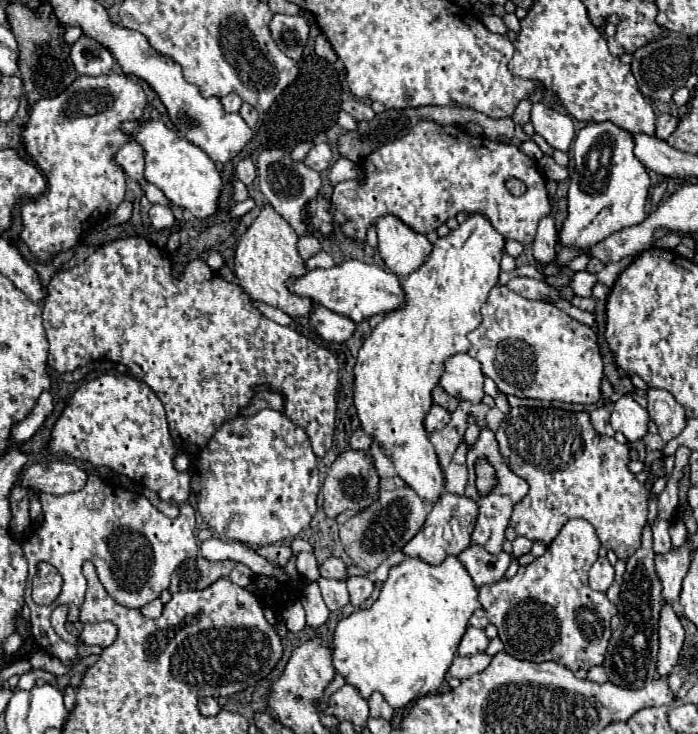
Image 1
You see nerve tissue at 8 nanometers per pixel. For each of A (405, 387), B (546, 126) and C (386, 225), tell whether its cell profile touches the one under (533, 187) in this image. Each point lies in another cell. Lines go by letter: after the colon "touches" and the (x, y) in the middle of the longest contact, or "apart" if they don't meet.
A: touches (490, 224)
B: apart
C: touches (400, 221)

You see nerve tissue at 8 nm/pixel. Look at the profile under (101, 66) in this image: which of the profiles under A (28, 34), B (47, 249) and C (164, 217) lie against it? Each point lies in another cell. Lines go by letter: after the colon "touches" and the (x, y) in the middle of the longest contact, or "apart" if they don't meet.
A: touches (71, 60)
B: touches (95, 75)
C: apart

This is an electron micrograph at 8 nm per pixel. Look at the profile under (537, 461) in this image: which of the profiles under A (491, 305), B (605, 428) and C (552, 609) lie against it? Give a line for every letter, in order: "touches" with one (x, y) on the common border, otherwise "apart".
A: touches (530, 398)
B: touches (594, 428)
C: touches (582, 519)

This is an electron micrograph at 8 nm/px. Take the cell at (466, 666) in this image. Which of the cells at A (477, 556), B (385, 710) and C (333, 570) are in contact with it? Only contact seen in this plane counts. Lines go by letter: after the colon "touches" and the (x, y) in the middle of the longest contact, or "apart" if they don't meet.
A: apart
B: apart
C: apart

